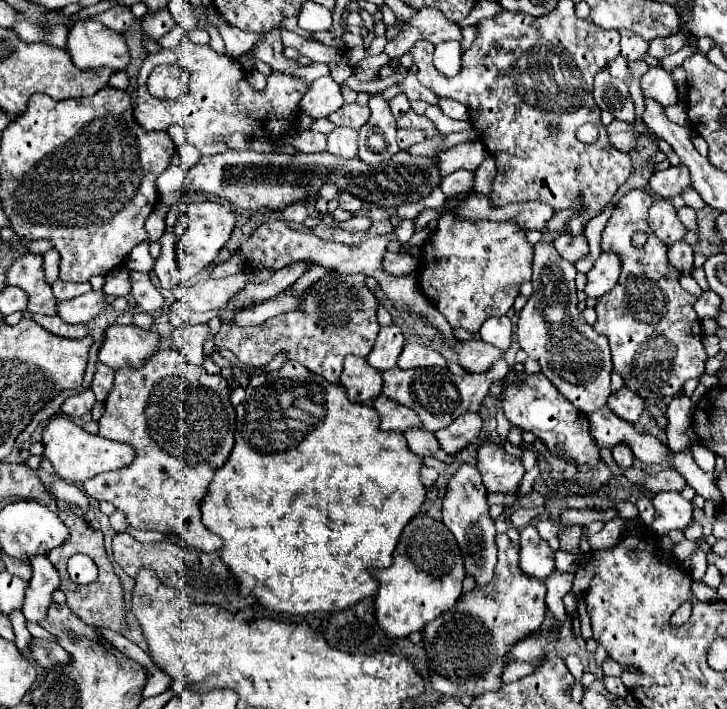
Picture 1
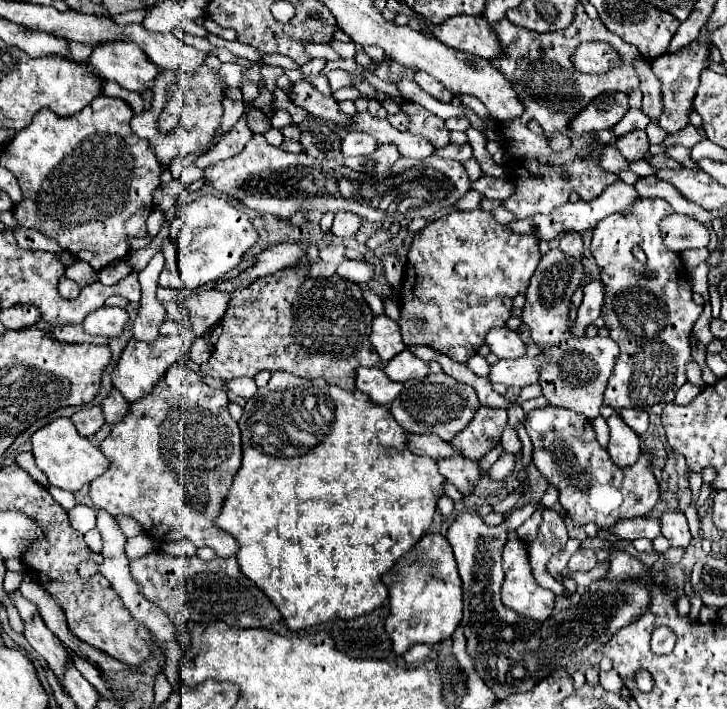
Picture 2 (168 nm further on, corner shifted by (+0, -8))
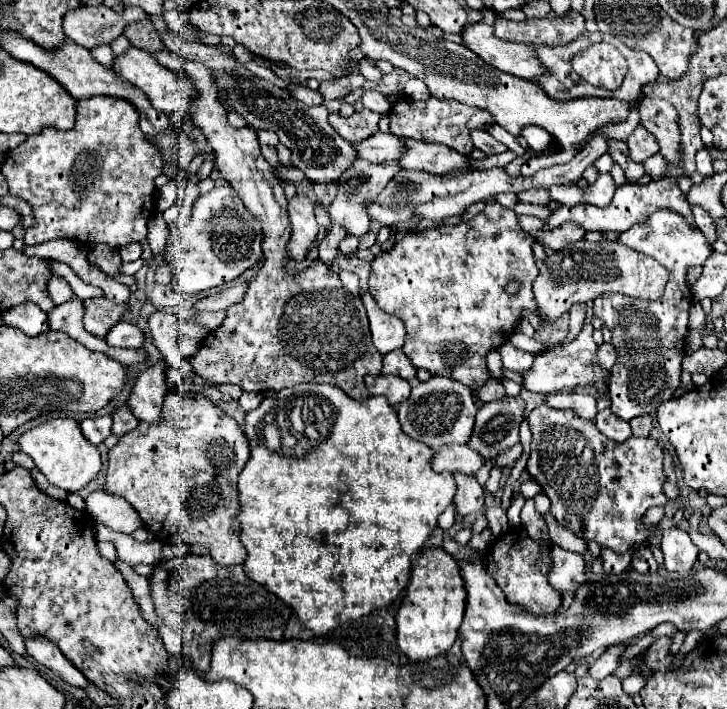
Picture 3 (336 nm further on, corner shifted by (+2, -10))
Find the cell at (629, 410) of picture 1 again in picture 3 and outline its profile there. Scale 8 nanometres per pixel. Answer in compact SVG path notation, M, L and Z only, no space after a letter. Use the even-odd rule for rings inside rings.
M643 414L643 416L637 416L633 420L629 420L631 428L633 428L633 436L649 436L649 430L653 426L653 418L649 414Z

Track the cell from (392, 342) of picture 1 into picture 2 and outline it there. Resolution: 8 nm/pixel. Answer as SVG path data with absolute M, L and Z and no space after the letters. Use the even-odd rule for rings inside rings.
M385 314L373 318L373 332L371 332L371 342L375 350L381 356L381 364L387 364L393 356L405 350L405 344L401 340L399 324Z

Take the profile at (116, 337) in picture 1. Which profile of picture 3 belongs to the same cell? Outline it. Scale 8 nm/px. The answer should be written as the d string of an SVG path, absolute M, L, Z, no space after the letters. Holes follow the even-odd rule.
M159 360L157 364L151 364L147 366L147 370L139 372L131 396L127 398L127 406L131 408L137 420L159 422L163 394L167 390L165 370L167 370L165 360Z

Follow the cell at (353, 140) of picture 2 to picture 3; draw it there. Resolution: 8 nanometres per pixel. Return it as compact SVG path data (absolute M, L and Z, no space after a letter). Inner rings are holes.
M377 132L371 138L365 138L357 144L353 144L353 148L355 148L359 158L373 162L373 164L379 164L379 162L385 162L385 160L399 160L403 142L395 134Z

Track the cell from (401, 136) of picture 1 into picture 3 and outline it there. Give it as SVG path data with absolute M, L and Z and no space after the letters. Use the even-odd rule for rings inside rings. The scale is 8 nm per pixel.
M433 96L423 102L417 102L413 98L401 98L391 108L389 118L391 118L391 132L395 136L415 138L415 140L423 140L423 142L439 142L465 156L473 150L469 132L475 128L485 128L485 124L493 124L493 118L491 118L491 114L487 114L487 110L465 106L455 100L437 100Z

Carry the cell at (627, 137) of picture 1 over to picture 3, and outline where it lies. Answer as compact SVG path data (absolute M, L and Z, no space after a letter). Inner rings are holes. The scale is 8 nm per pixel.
M643 126L633 130L633 134L627 138L627 146L629 146L629 158L633 162L643 162L659 150L653 134L649 134Z

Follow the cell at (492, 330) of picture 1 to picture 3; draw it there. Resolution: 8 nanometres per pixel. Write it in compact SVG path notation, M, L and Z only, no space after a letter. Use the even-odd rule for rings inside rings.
M505 342L501 348L497 348L497 352L501 354L503 366L505 366L505 368L509 368L509 370L523 372L523 370L531 368L533 354L529 354L529 352L525 352L525 350L515 348L511 342Z

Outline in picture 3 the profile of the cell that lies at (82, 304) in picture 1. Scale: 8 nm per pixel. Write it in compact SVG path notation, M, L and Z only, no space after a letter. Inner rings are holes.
M119 320L105 336L105 342L109 346L119 346L119 348L141 348L143 340L145 340L143 332L125 320Z

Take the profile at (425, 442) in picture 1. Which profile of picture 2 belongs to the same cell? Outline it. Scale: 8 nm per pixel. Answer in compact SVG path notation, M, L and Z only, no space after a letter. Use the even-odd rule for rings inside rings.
M455 456L455 458L445 458L445 460L437 460L439 464L439 472L463 494L469 496L473 494L481 472L479 472L479 464L471 462L463 456Z

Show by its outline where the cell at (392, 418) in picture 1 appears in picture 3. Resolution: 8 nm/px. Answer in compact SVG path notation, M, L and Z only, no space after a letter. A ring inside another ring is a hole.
M451 444L441 446L431 458L435 472L463 472L463 474L475 474L483 466L483 458L479 452L471 450L467 444Z

